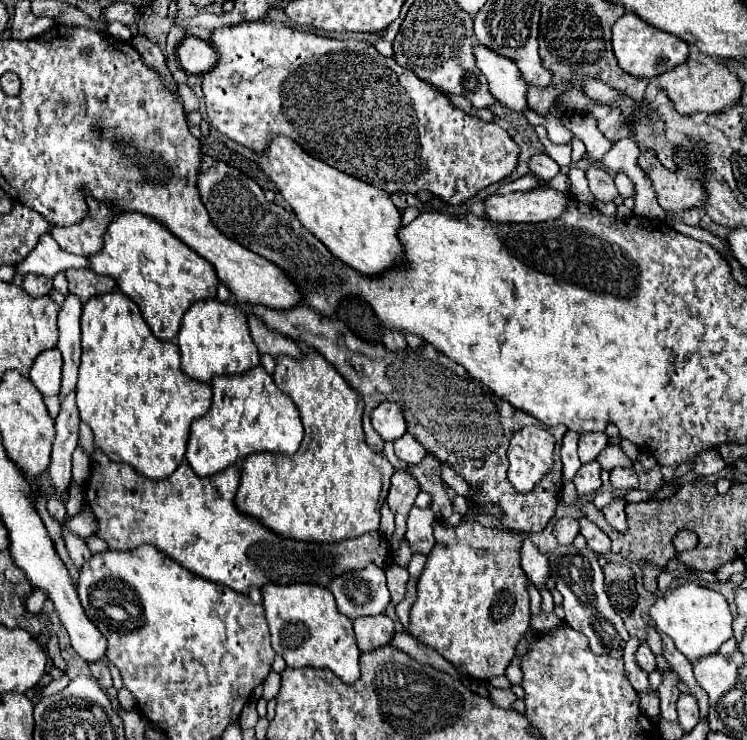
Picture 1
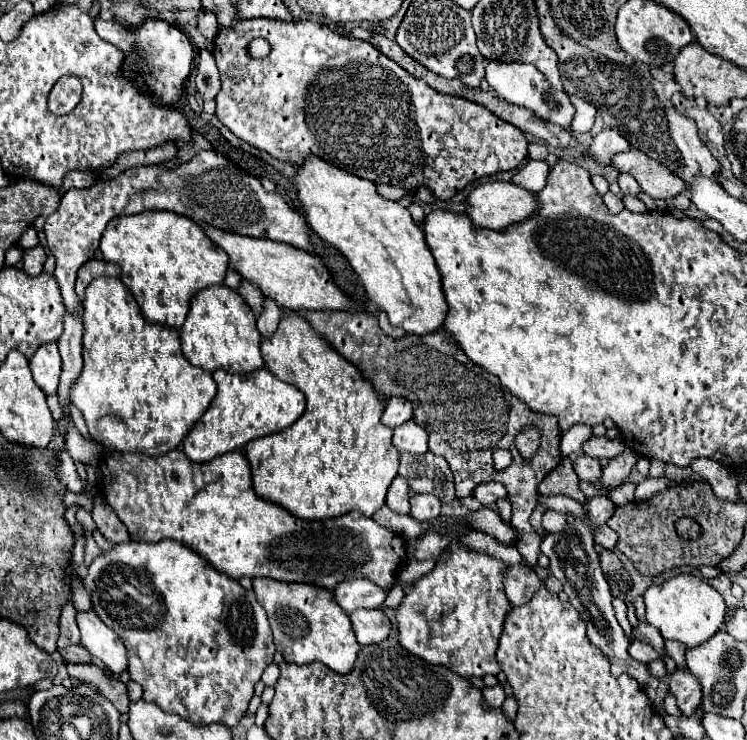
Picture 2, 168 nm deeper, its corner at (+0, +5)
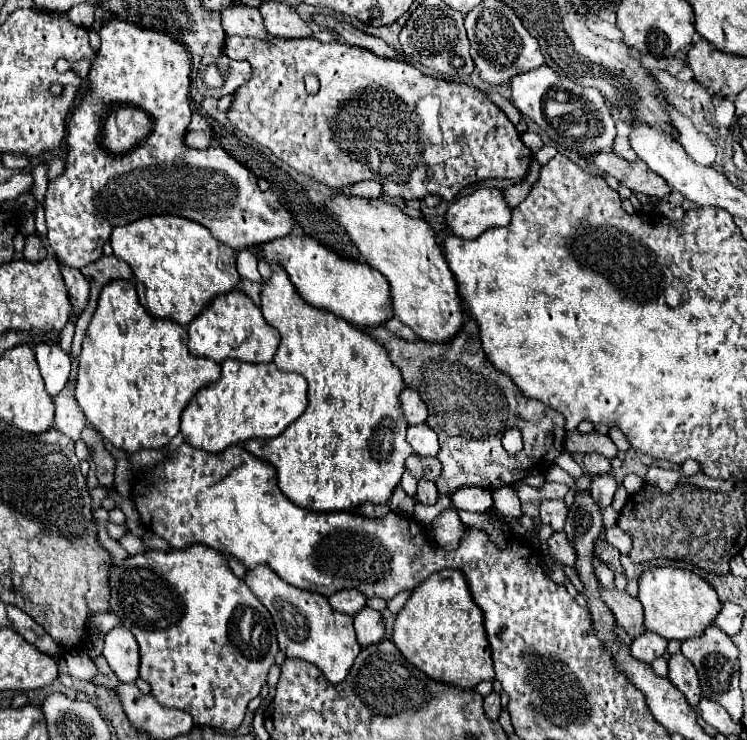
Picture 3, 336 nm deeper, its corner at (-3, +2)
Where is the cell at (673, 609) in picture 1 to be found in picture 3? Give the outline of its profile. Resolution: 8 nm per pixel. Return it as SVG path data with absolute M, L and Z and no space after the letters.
M651 568L639 580L639 602L645 608L645 628L665 640L699 638L719 616L721 602L717 592L697 574L683 568Z

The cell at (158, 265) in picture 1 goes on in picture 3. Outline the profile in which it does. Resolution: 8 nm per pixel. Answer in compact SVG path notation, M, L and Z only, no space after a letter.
M147 216L125 226L117 226L109 242L113 254L131 266L141 306L145 306L145 310L157 318L169 318L181 326L187 326L217 294L225 294L227 290L239 286L235 250L217 242L205 226L193 220L185 220L181 216Z

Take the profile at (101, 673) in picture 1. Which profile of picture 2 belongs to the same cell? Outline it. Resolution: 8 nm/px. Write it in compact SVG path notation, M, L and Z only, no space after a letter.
M70 645L58 653L64 659L64 663L90 663L90 653L82 645Z

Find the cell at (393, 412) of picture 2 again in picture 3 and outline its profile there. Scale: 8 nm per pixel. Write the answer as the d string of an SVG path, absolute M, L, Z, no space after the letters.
M405 388L401 392L401 396L399 396L399 404L401 404L401 412L405 414L405 420L409 422L409 426L425 422L427 408L425 408L425 404L421 402L421 398L419 398L419 394L415 390Z

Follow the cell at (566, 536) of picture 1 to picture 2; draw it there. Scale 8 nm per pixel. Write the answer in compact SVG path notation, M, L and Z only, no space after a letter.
M546 511L542 517L542 527L548 533L558 533L566 527L566 515L560 511Z

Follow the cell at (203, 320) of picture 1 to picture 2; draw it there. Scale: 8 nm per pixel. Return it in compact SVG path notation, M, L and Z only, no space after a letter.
M226 285L208 287L192 299L190 313L180 329L184 357L206 371L226 369L232 373L250 373L264 367L260 353L260 333L256 329L256 317L250 305L236 289Z

